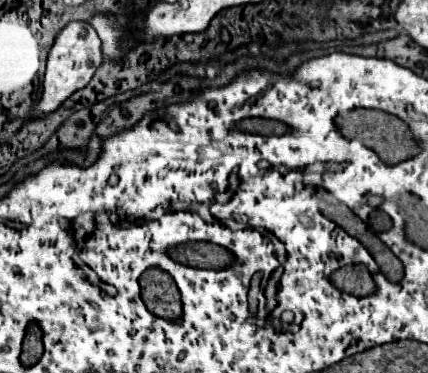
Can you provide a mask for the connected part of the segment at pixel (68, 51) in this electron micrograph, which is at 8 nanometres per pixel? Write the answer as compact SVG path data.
M70 21L54 39L54 45L48 53L48 69L44 77L44 93L42 101L34 105L32 115L40 117L42 113L52 113L58 109L58 105L68 99L74 91L88 85L96 69L102 65L102 53L100 53L100 39L96 31L86 21Z

